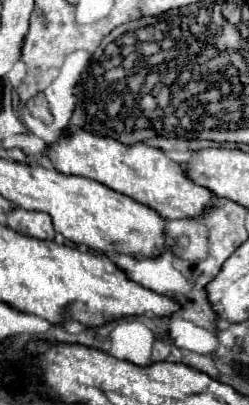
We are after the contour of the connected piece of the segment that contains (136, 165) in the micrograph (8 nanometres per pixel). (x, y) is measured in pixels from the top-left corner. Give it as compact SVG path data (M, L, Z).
M76 129L70 135L62 135L56 143L52 143L46 155L60 173L94 179L118 193L136 199L138 203L156 209L164 219L202 217L212 209L210 201L214 195L210 193L210 189L194 185L194 181L186 177L184 165L172 161L162 149L150 147L146 143L126 147L116 139L96 137L88 131Z

